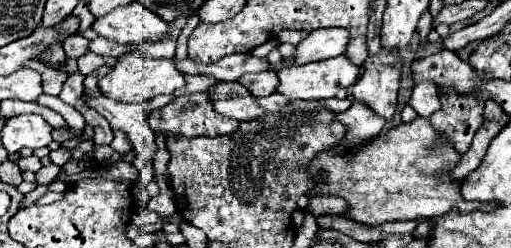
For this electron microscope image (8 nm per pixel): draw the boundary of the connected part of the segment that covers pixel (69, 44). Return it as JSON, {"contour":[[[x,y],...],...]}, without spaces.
{"contour":[[[72,34],[64,40],[64,52],[68,54],[68,58],[80,58],[88,52],[88,42],[86,38],[78,36],[78,34]]]}

